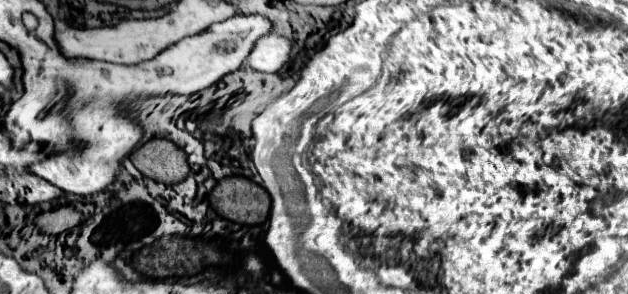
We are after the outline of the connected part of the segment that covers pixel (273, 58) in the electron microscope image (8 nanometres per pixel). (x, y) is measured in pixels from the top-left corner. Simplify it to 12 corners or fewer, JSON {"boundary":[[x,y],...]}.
{"boundary":[[270,33],[254,45],[246,67],[276,73],[292,43]]}

